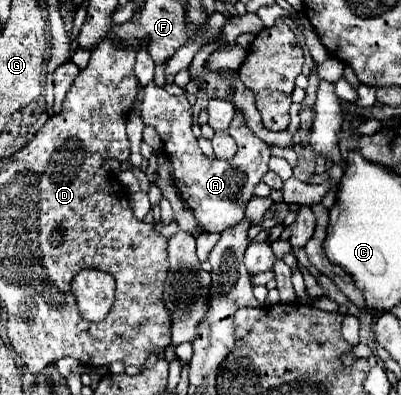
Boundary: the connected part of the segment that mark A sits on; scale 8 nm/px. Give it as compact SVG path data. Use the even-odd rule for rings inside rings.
M151 81L145 87L143 103L141 103L141 117L145 125L151 125L157 129L165 153L171 161L173 173L171 179L175 187L179 189L181 197L193 211L197 223L203 227L203 231L221 233L231 223L239 223L245 215L245 205L253 195L255 185L263 179L267 173L267 163L271 157L271 151L267 143L263 143L257 135L253 135L245 125L245 115L235 109L235 117L229 125L229 135L237 143L237 153L231 159L211 159L205 157L197 145L197 139L191 131L193 127L193 111L185 95L169 95L163 87L159 87L155 81Z

